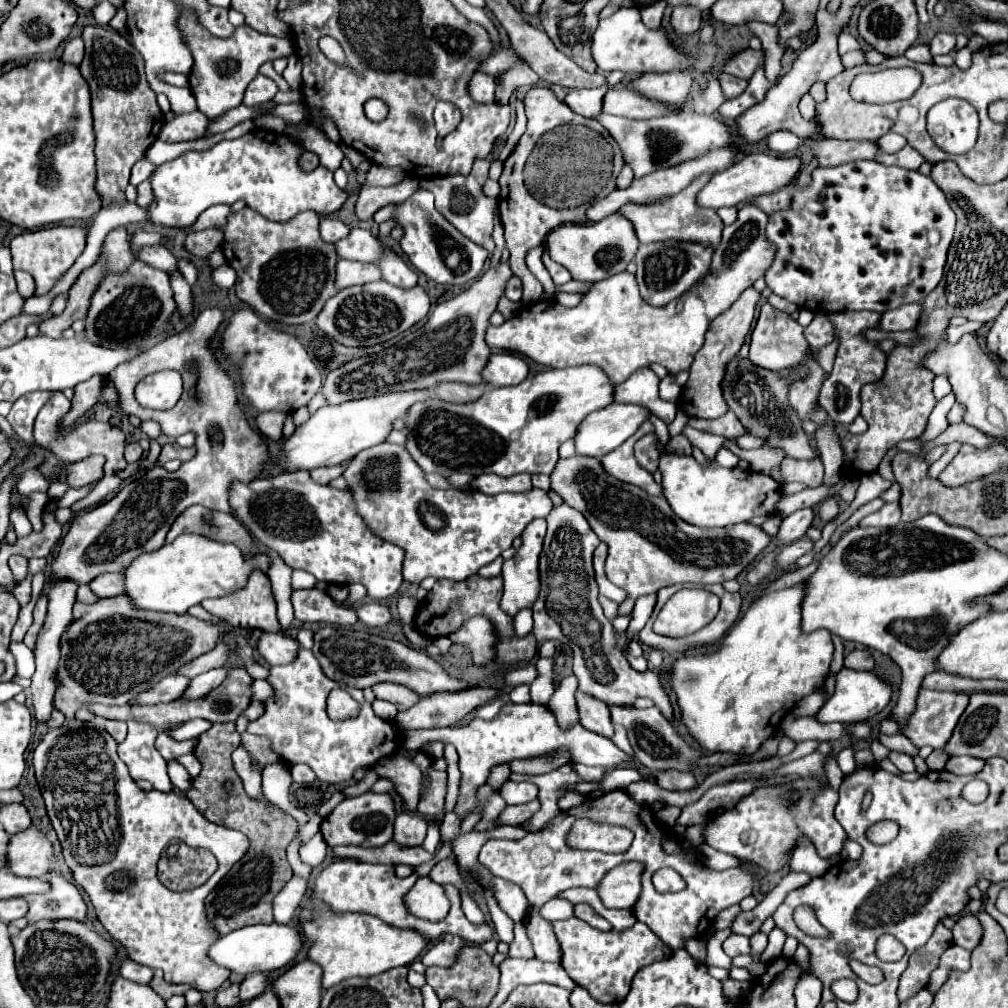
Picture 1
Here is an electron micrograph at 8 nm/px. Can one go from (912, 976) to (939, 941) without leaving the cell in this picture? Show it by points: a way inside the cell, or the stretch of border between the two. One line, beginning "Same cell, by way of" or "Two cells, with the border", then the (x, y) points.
Same cell, by way of (927, 957)

